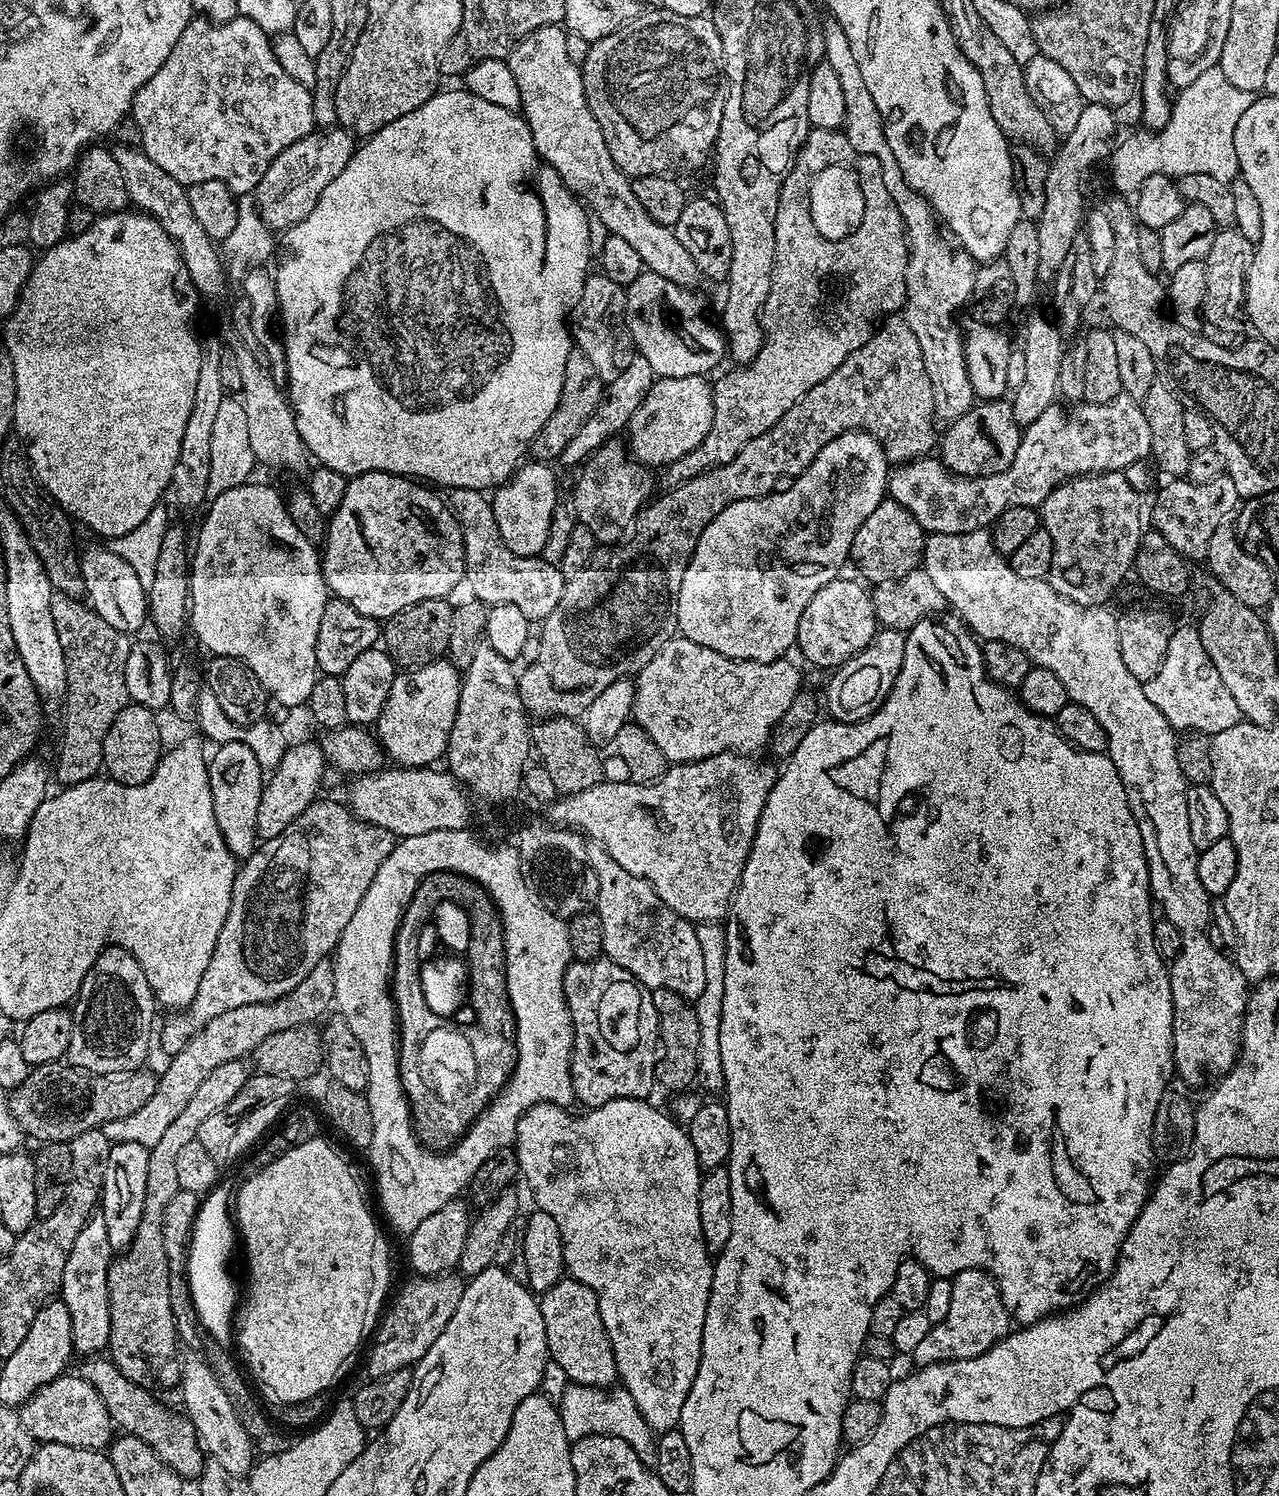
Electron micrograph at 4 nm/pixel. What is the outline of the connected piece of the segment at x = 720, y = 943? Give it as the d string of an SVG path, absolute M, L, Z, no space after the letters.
M719 923L696 924L698 946L702 950L702 963L706 973L706 986L694 1002L699 1026L698 1070L696 1084L708 1092L721 1093L724 1089L725 1075L722 1074L722 1058L719 1049L719 1027L722 1022L722 994L726 982L726 934Z

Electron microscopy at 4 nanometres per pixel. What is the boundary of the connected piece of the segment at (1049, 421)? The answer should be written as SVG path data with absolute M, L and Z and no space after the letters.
M1121 394L1116 400L1105 404L1080 402L1073 412L1064 413L1060 406L1042 410L1034 422L1023 429L1018 454L1014 462L998 474L989 476L957 476L936 458L909 460L893 467L888 474L887 495L898 502L923 526L928 534L966 534L979 528L995 525L998 517L1014 506L1039 509L1046 498L1060 484L1073 480L1075 476L1090 476L1097 472L1124 472L1139 460L1148 460L1150 446L1150 422L1146 422L1143 407L1132 397Z

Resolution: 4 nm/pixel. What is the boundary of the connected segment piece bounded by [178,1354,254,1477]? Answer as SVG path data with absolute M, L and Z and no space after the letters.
M188 1354L181 1359L179 1392L184 1399L183 1411L196 1427L197 1438L203 1451L226 1470L230 1470L230 1474L247 1477L254 1467L252 1439L250 1434L246 1434L246 1426L242 1426L242 1418L238 1418L217 1373L200 1355Z

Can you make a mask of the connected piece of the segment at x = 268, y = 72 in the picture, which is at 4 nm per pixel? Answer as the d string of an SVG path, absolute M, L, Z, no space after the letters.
M236 15L232 20L220 23L207 18L193 18L186 26L186 30L182 30L182 38L178 38L174 50L170 50L170 58L166 58L166 62L162 62L158 74L154 74L154 78L150 78L150 82L146 82L146 86L142 86L142 90L138 90L138 94L132 100L130 116L136 120L141 131L139 147L157 166L162 166L162 170L166 170L166 174L170 174L170 178L174 178L179 184L185 186L217 180L229 188L237 198L244 198L247 192L248 195L255 193L262 174L266 174L266 170L272 165L274 158L278 158L278 154L282 154L282 150L286 150L286 146L298 142L299 139L314 131L315 120L311 102L310 89L294 81L289 74L286 74L285 70L282 70L281 63L275 58L269 33L264 32L262 26L258 26L258 22L241 15Z

